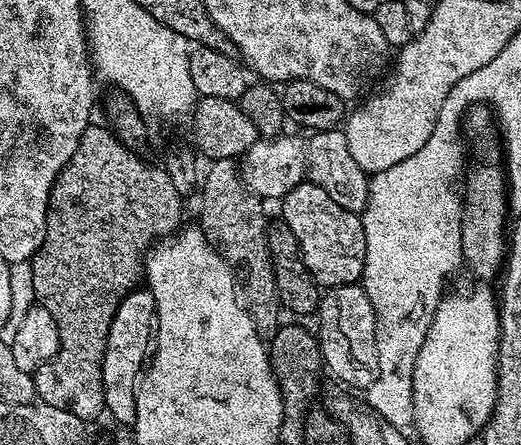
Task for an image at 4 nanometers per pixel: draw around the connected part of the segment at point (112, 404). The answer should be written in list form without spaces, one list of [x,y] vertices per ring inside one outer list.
[[[136,288],[128,290],[126,296],[117,304],[117,312],[113,312],[113,324],[109,328],[107,347],[103,357],[103,395],[105,410],[112,414],[118,425],[134,427],[137,416],[137,400],[135,387],[137,383],[131,378],[131,370],[144,369],[153,346],[157,327],[155,324],[155,301],[150,290]]]

